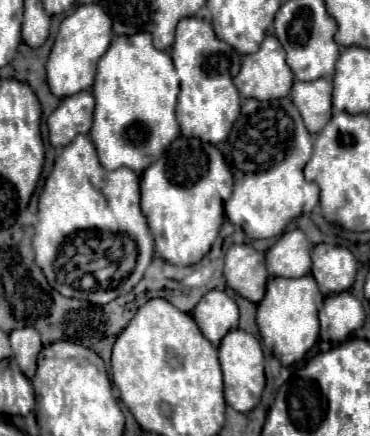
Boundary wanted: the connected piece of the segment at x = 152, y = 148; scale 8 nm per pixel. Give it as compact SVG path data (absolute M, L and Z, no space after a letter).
M138 32L134 36L114 36L108 52L98 60L96 80L92 86L92 94L96 98L96 110L94 110L90 138L98 150L100 164L106 170L128 166L130 170L140 174L148 164L156 162L162 156L162 152L168 148L168 144L180 134L175 114L178 92L180 92L180 82L171 56L168 52L156 50L152 46L152 36L148 32Z

